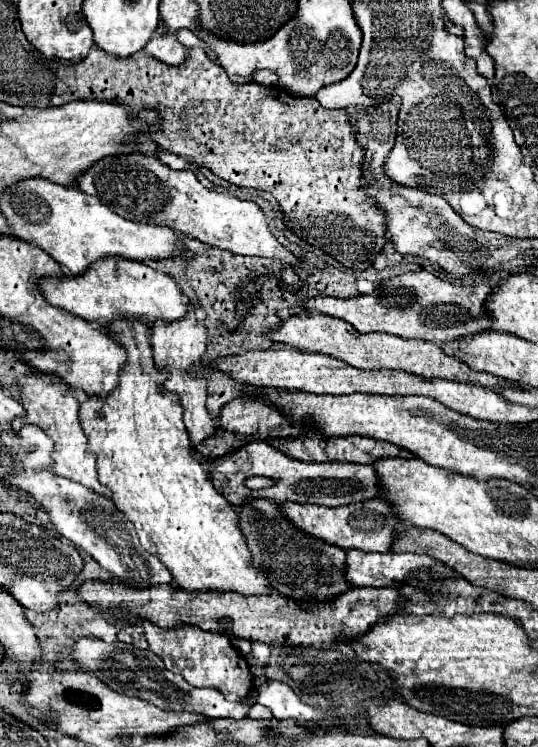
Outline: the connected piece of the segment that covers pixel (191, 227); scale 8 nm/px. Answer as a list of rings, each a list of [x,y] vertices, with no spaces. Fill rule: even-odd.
[[[138,152],[128,156],[106,156],[104,160],[98,160],[94,168],[88,168],[84,176],[78,176],[76,184],[84,194],[96,196],[102,204],[108,204],[112,212],[132,222],[166,226],[208,246],[240,256],[262,256],[286,264],[298,262],[294,254],[276,242],[268,230],[264,212],[252,200],[240,200],[208,190],[194,176],[194,172],[172,170],[154,156],[144,156]]]

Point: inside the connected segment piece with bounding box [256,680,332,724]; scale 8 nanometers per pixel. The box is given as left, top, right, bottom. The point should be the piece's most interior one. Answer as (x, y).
(279, 698)

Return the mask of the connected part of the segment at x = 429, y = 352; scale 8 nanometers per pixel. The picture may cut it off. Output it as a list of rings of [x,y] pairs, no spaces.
[[[324,314],[290,316],[276,330],[264,330],[264,334],[272,342],[280,342],[280,344],[292,346],[292,348],[308,352],[308,354],[328,354],[328,356],[338,358],[338,360],[342,360],[342,362],[346,362],[346,364],[350,364],[354,368],[364,368],[364,370],[382,370],[382,368],[404,370],[404,372],[410,372],[410,374],[416,374],[416,376],[422,376],[422,378],[446,378],[446,380],[464,382],[464,384],[476,384],[476,386],[484,386],[484,388],[518,386],[514,382],[502,380],[502,378],[492,376],[488,372],[470,370],[460,360],[456,360],[452,356],[446,356],[440,350],[440,346],[434,344],[434,342],[404,340],[400,336],[378,334],[378,332],[376,334],[358,334],[350,324],[344,324],[344,320],[336,320],[336,318],[324,316]]]

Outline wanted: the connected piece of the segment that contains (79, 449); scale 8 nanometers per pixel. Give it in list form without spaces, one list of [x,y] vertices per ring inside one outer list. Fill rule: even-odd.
[[[32,372],[26,376],[20,376],[16,380],[16,386],[20,390],[20,402],[26,410],[24,418],[12,420],[12,430],[18,432],[26,424],[36,424],[40,430],[44,430],[52,442],[54,442],[54,452],[52,452],[52,472],[64,478],[70,478],[74,482],[80,482],[82,486],[94,490],[96,494],[102,494],[106,498],[112,498],[112,492],[98,482],[98,472],[96,472],[96,456],[86,452],[86,436],[80,428],[78,422],[78,400],[72,394],[72,388],[64,384],[56,376],[48,376],[44,372]]]

